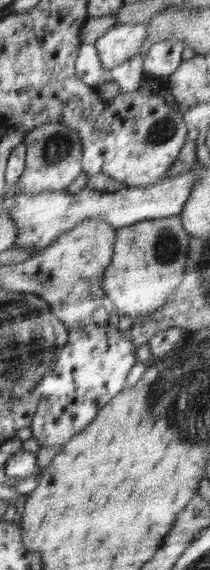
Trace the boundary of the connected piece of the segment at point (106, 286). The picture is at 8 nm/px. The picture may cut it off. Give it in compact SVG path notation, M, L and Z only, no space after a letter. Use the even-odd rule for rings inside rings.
M180 215L149 219L117 228L110 265L101 282L111 309L123 316L146 317L169 301L174 289L186 275L189 236L182 227Z

